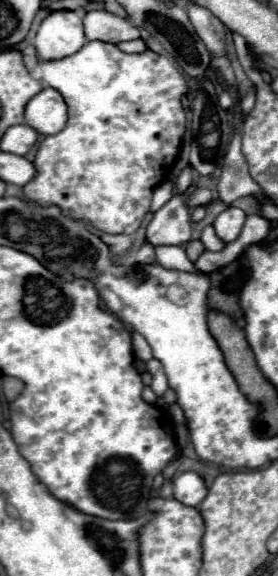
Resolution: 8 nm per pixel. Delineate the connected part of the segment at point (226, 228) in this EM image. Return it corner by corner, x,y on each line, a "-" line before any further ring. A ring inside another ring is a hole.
229,206
227,210
223,210
219,216
217,216
217,220
215,220
215,230
217,230
217,236
219,238
223,238
225,242
233,242
237,236
239,236
239,232
241,232
241,228
243,228
243,224
245,224
245,212
241,210
241,208
235,208
235,206

